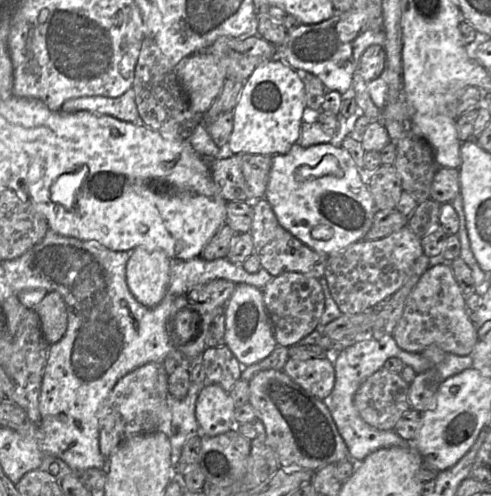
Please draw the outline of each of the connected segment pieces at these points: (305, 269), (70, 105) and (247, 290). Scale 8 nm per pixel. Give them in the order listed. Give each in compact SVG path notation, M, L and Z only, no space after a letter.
M265 198L251 203L253 220L249 233L253 240L254 254L258 256L261 267L273 277L284 272L297 272L318 280L322 278L325 273L327 256L316 252L282 227L270 203Z
M133 89L116 98L85 96L67 100L61 107L63 112L88 111L93 114L109 115L130 123L141 123Z
M236 284L236 288L225 306L225 314L225 344L243 367L262 361L277 347L261 289L249 284Z

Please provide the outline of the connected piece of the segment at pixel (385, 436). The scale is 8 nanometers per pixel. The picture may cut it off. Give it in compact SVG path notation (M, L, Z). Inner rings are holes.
M363 336L352 346L339 352L335 357L335 385L332 393L323 400L328 407L337 429L349 450L350 459L355 463L361 463L368 455L381 448L407 447L412 445L400 437L394 430L379 430L367 424L360 416L355 405L354 398L357 390L363 382L384 367L387 359L396 357L401 359L406 366L412 367L417 374L436 368L442 380L446 380L466 369L473 367L473 359L470 355L458 356L447 354L445 359L434 364L421 353L413 353L402 350L393 336L383 336L376 340L371 336Z

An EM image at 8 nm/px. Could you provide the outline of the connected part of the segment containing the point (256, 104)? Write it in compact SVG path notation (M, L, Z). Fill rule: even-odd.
M270 60L255 68L244 82L233 109L233 130L227 143L233 154L274 156L286 154L298 143L306 108L304 82L280 60Z

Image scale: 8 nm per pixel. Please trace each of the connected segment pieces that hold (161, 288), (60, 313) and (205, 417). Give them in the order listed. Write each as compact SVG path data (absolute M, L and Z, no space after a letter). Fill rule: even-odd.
M142 247L129 252L126 266L128 288L140 304L155 307L166 294L172 260L162 251Z
M48 292L36 312L46 342L49 345L58 342L66 333L68 323L63 297L58 292Z
M209 383L199 391L196 419L202 434L217 436L236 428L235 405L229 392Z

